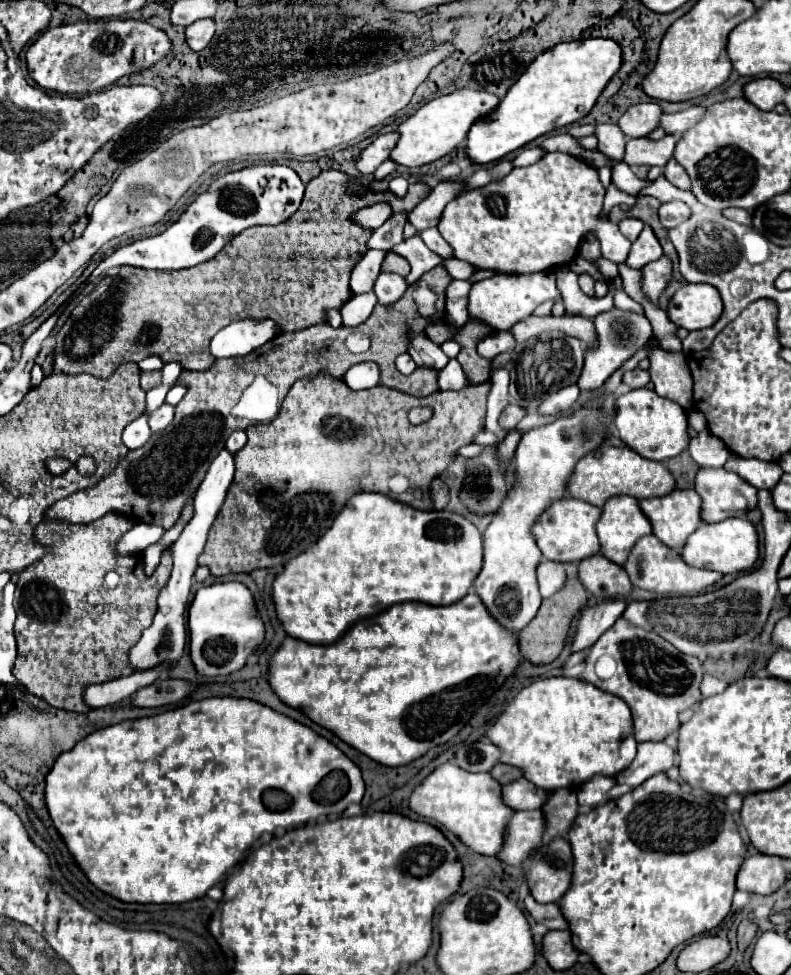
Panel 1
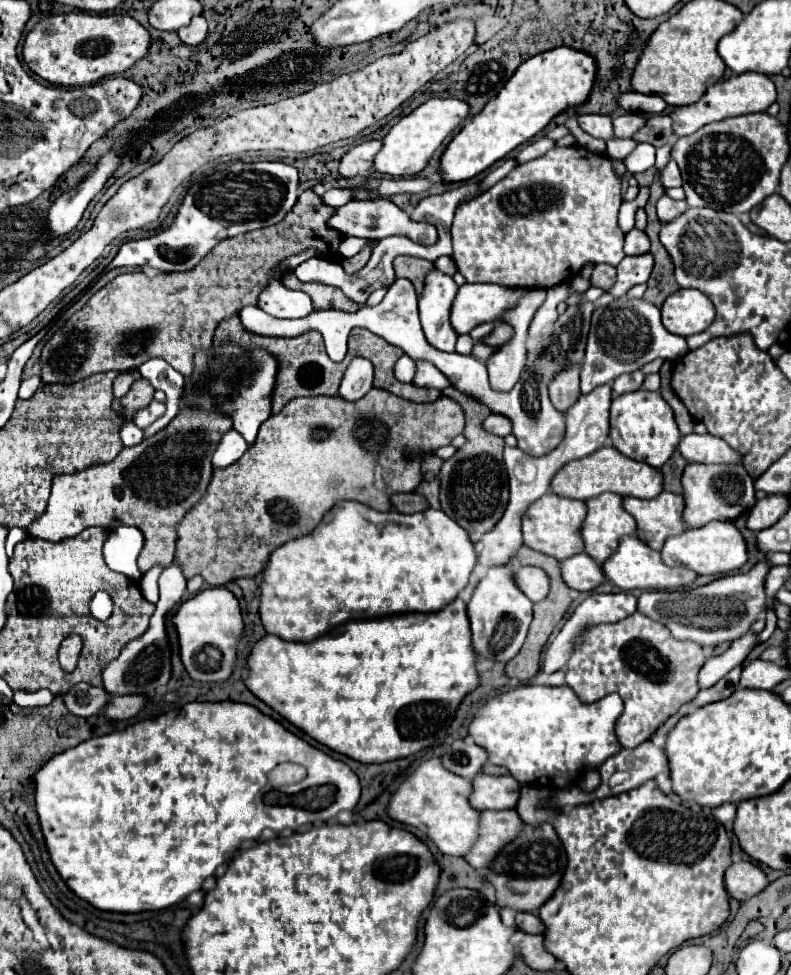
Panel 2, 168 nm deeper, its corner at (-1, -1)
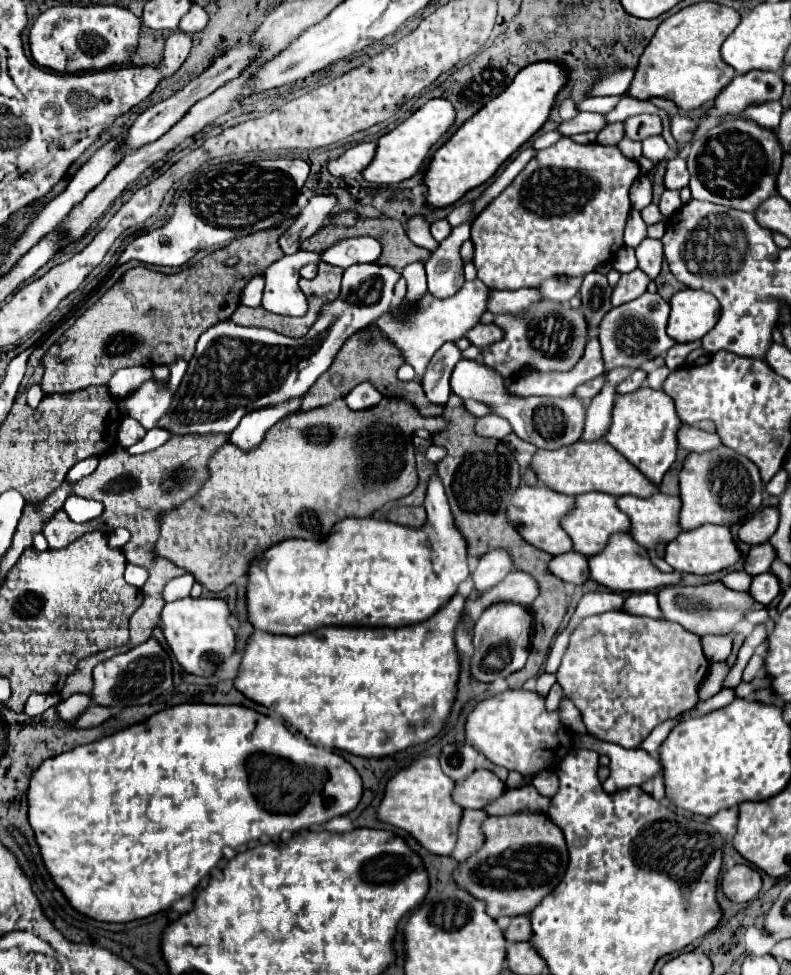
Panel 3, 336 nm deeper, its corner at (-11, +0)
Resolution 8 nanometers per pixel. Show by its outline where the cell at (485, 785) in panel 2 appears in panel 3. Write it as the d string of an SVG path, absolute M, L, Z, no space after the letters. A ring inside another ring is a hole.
M477 768L453 788L453 802L461 808L483 808L505 792L505 784L489 770Z

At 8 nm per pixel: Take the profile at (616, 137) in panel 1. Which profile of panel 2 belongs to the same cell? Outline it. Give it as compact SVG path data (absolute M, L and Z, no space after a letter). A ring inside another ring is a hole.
M583 115L577 121L585 133L589 133L597 139L603 139L603 141L613 139L611 117L607 117L607 115Z

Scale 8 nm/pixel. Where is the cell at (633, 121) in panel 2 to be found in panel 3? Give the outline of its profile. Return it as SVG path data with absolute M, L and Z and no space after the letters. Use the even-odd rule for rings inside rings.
M615 122L615 124L609 124L605 126L599 136L597 136L597 144L619 144L619 140L625 136L625 130L623 130L623 122Z

